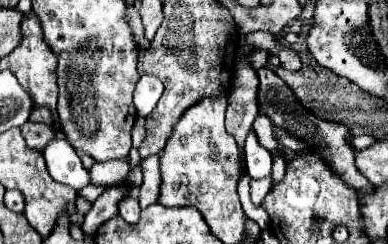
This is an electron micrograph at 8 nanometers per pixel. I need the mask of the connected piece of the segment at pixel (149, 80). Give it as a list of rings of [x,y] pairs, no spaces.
[[[141,75],[141,79],[137,81],[137,87],[133,91],[133,105],[137,109],[137,115],[145,117],[147,113],[151,113],[159,101],[163,93],[163,83],[159,79],[155,79],[153,75]]]

